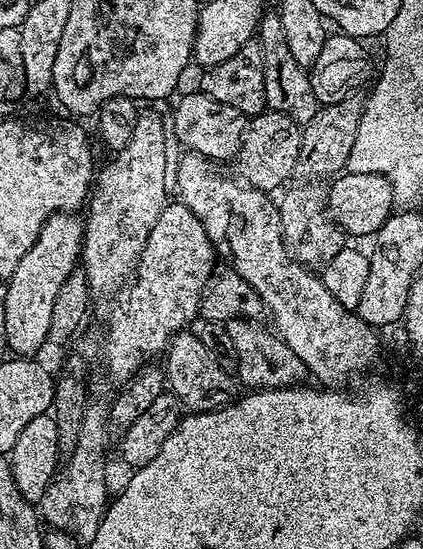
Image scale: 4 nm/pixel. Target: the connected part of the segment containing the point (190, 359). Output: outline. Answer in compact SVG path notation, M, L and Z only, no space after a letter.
M186 328L173 335L163 361L168 389L186 411L202 414L221 410L237 401L239 386L234 375L220 366L219 360L215 360L215 355L203 345L203 340L199 340L199 336L192 329Z

